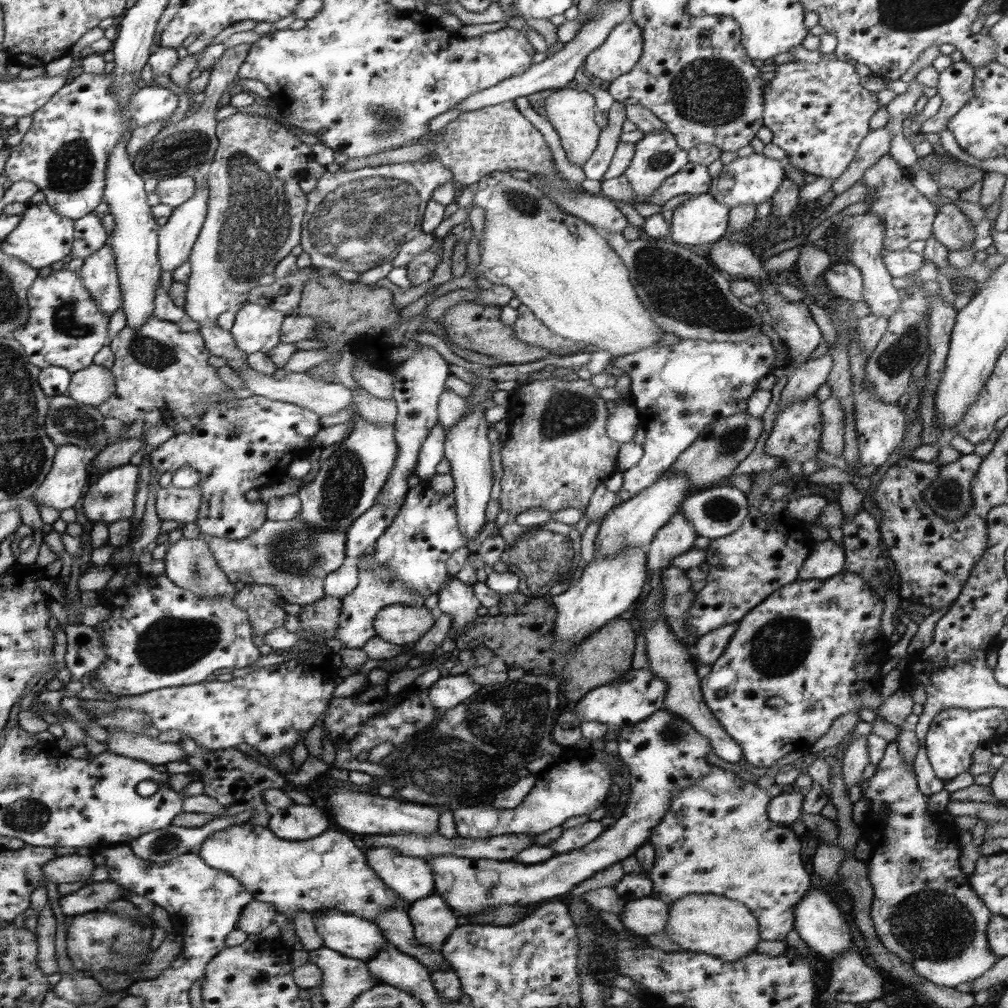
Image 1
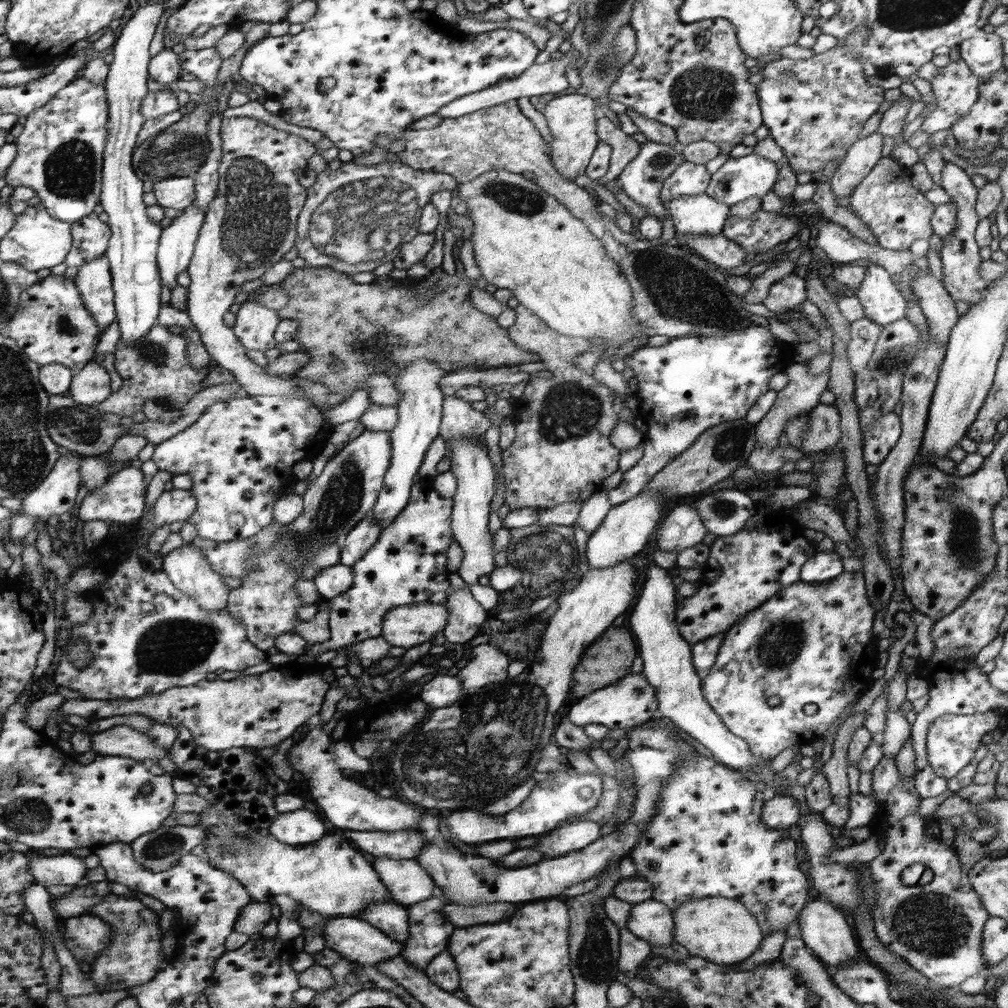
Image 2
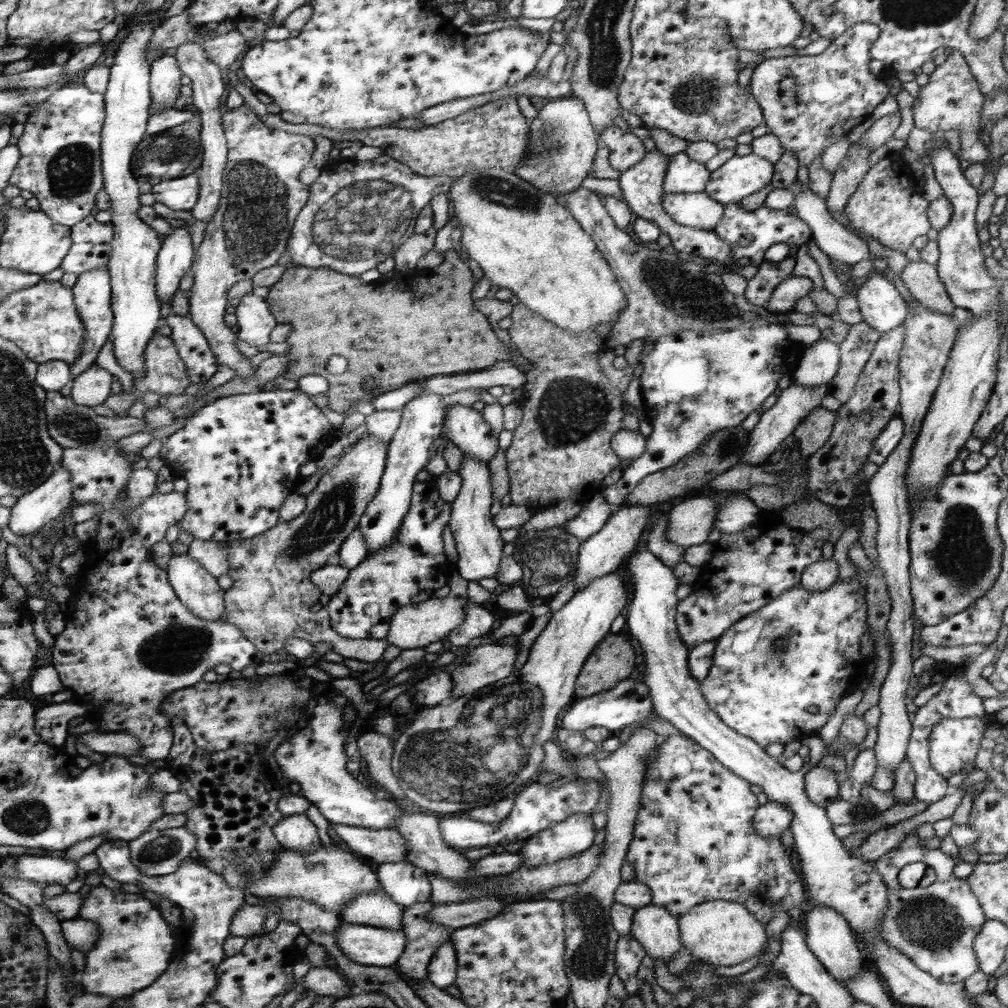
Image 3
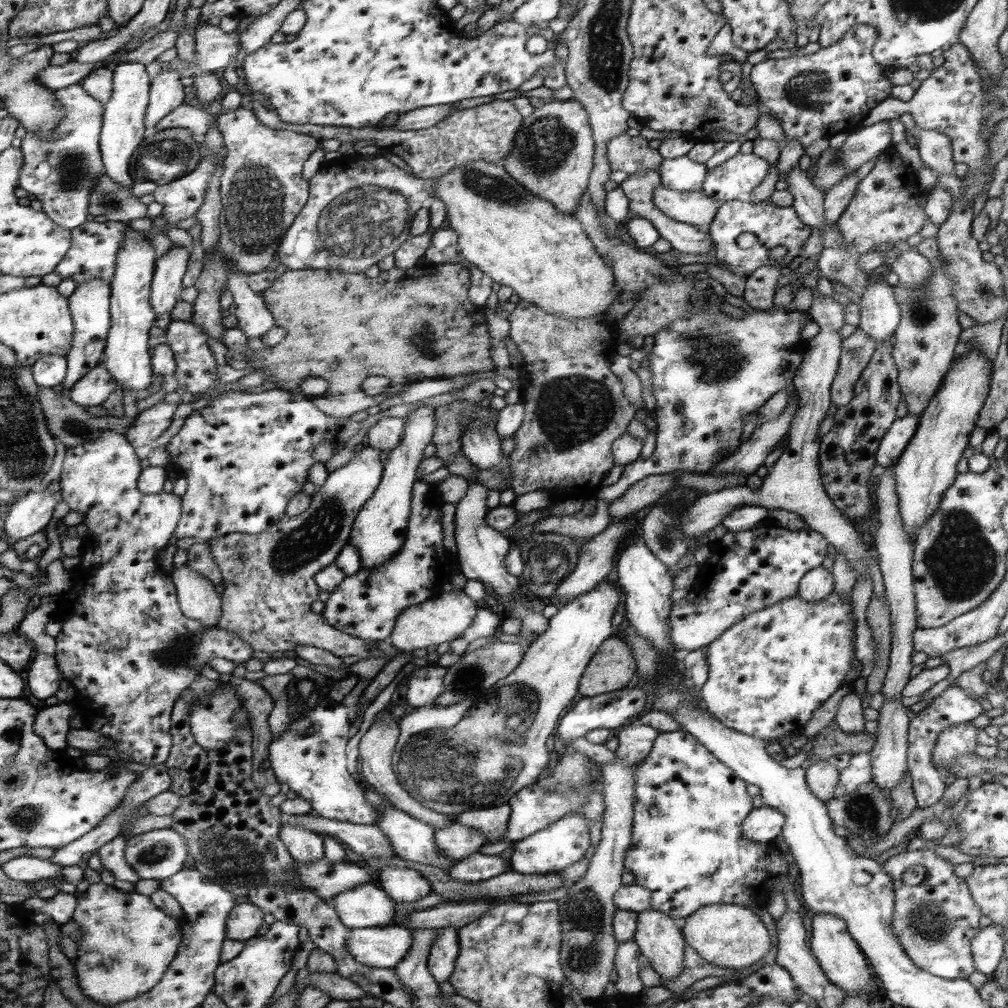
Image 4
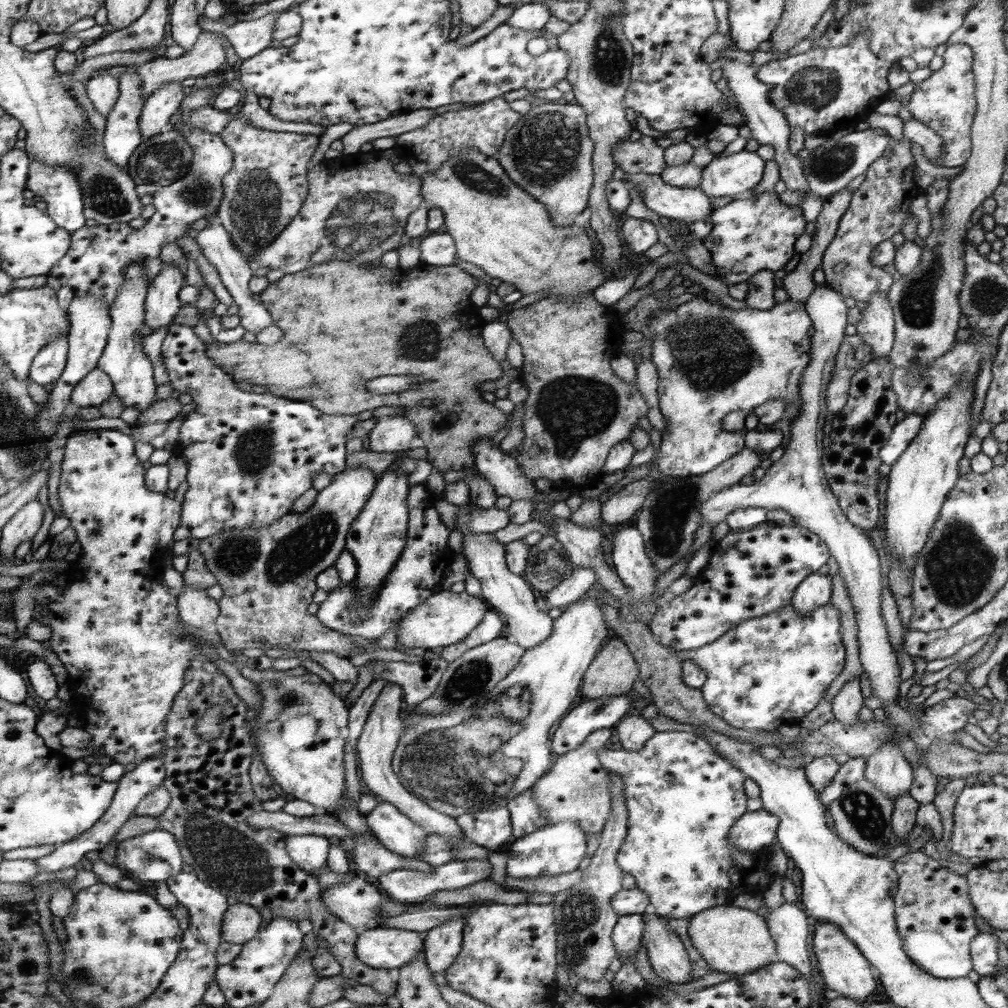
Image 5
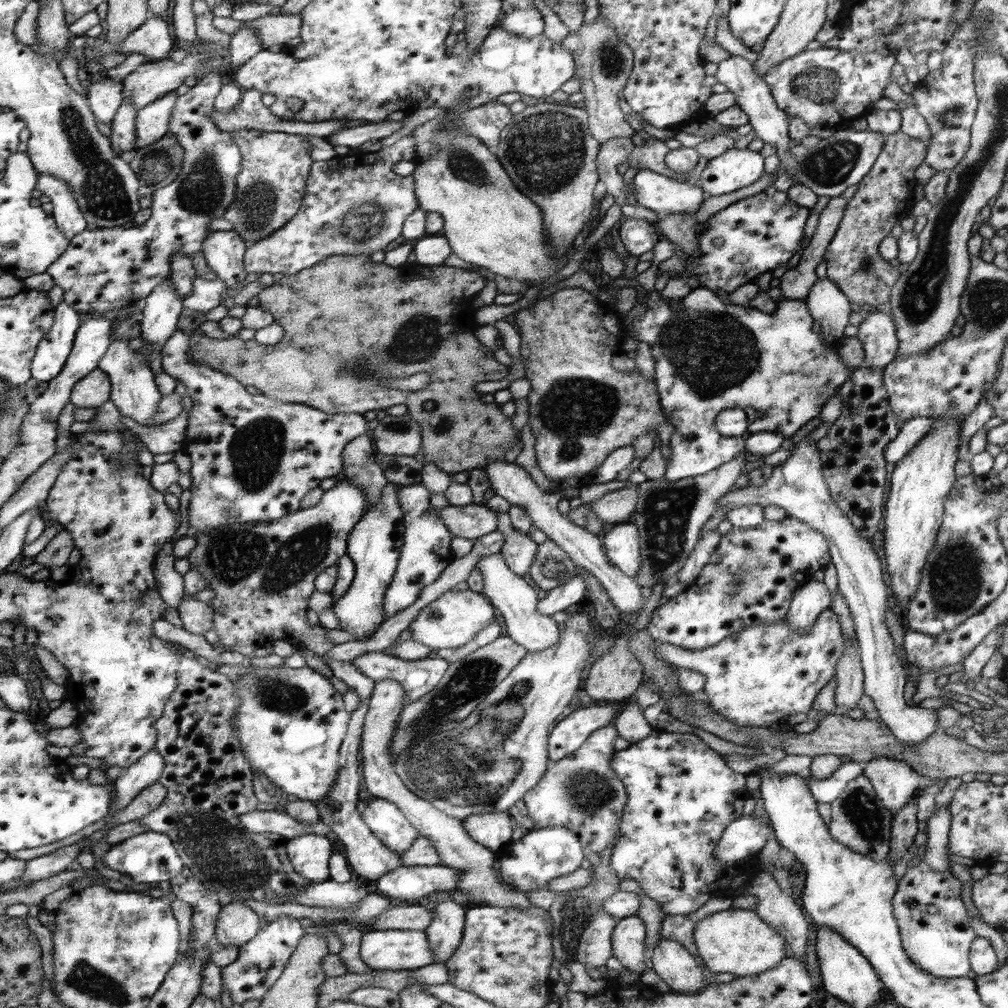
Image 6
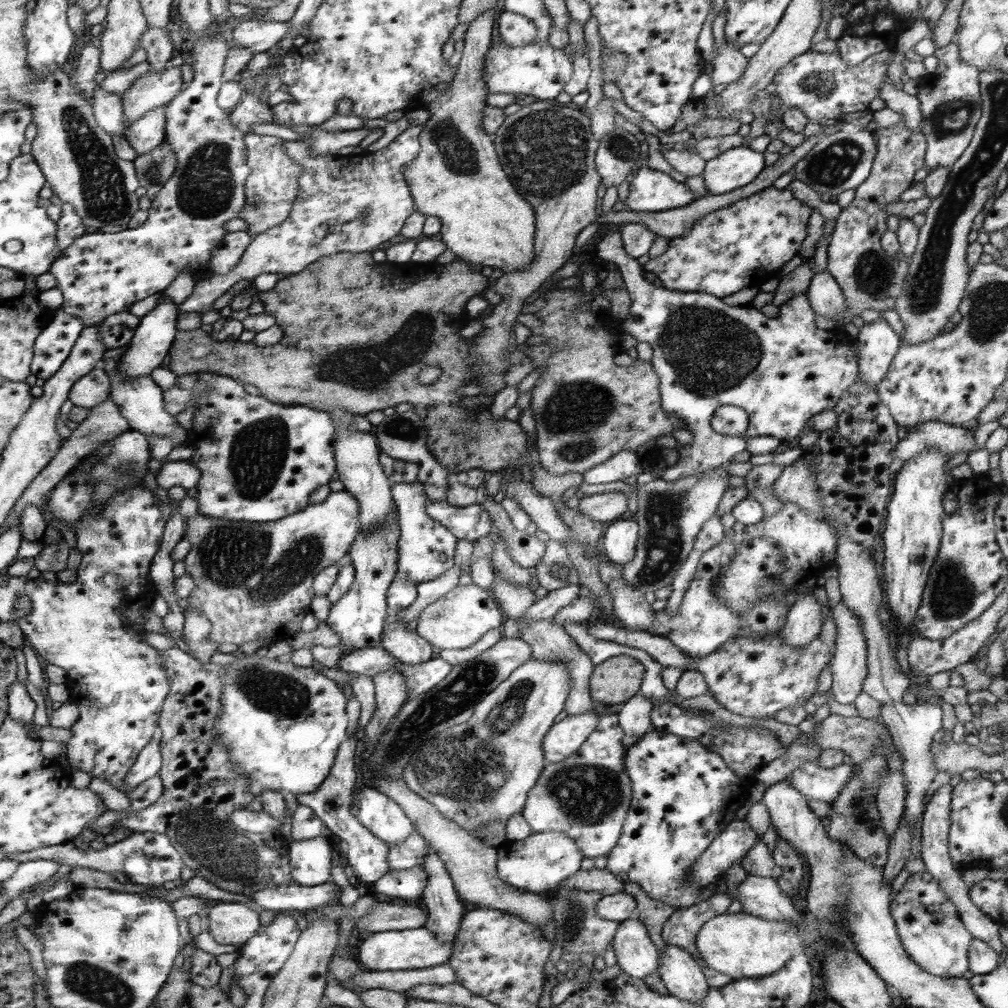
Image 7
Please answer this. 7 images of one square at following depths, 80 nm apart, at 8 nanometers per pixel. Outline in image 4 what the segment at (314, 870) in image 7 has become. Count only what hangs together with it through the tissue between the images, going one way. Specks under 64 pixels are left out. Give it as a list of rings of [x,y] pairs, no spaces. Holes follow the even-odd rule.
[[[287,824],[282,827],[281,840],[292,854],[294,862],[312,864],[325,857],[322,836],[312,830],[306,830],[304,825]]]

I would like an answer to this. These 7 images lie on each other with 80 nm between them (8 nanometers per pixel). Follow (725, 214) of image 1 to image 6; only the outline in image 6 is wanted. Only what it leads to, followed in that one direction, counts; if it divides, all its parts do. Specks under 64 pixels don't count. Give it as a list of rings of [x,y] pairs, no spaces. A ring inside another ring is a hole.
[[[647,168],[635,174],[634,188],[636,193],[630,193],[632,203],[660,215],[694,212],[709,197],[697,183],[682,182]]]

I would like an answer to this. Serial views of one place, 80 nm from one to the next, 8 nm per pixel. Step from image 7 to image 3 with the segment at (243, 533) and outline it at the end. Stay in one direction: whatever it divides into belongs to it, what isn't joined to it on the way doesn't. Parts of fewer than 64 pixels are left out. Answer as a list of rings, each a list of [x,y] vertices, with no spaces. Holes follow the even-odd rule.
[[[365,435],[340,454],[338,463],[324,474],[318,486],[306,495],[306,508],[304,512],[294,520],[279,522],[262,535],[239,540],[226,540],[229,546],[229,563],[231,572],[229,576],[233,580],[232,587],[225,590],[225,614],[224,621],[235,624],[248,640],[253,641],[261,653],[276,652],[286,647],[286,642],[293,638],[302,638],[314,643],[331,644],[331,650],[346,658],[353,658],[360,662],[377,662],[383,657],[388,640],[374,639],[348,639],[338,634],[337,630],[329,623],[324,615],[318,616],[312,612],[311,607],[319,602],[322,594],[312,581],[310,575],[319,568],[326,566],[335,560],[341,548],[341,544],[358,528],[366,507],[380,491],[381,479],[384,477],[385,464],[388,462],[388,445],[378,438]]]

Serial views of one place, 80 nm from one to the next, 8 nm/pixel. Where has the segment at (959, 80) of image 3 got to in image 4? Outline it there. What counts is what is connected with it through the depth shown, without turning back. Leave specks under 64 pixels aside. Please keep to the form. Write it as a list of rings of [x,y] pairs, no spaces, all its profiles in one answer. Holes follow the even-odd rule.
[[[960,42],[958,44],[954,44],[949,48],[945,48],[944,52],[941,54],[941,57],[943,58],[943,62],[939,65],[939,67],[935,67],[935,69],[931,72],[931,75],[926,80],[923,80],[921,82],[921,85],[918,89],[915,90],[914,95],[909,101],[900,101],[895,97],[888,97],[885,98],[882,102],[879,102],[870,112],[869,115],[863,120],[861,126],[872,126],[873,124],[886,121],[886,120],[894,120],[898,119],[902,114],[905,112],[909,112],[912,115],[912,118],[915,122],[916,126],[919,126],[920,128],[928,131],[938,131],[942,134],[945,134],[946,136],[949,136],[952,138],[951,142],[951,148],[952,148],[952,160],[955,161],[955,164],[957,162],[964,162],[964,164],[967,164],[970,168],[970,170],[967,172],[965,177],[968,177],[970,175],[970,171],[974,169],[977,166],[977,162],[981,162],[986,155],[988,155],[988,148],[986,148],[987,144],[984,142],[984,139],[980,136],[981,131],[981,120],[983,120],[983,109],[985,108],[985,96],[983,95],[983,84],[981,83],[981,76],[979,75],[979,70],[974,64],[972,55],[970,55],[970,51],[968,51],[968,48],[964,46],[964,44],[961,44]]]

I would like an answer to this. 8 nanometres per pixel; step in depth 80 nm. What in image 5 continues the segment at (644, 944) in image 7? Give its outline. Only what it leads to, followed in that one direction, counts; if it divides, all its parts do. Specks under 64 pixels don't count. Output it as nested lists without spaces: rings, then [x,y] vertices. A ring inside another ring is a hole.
[[[642,915],[619,916],[611,936],[619,952],[618,958],[635,958],[636,951],[641,946],[643,926]]]

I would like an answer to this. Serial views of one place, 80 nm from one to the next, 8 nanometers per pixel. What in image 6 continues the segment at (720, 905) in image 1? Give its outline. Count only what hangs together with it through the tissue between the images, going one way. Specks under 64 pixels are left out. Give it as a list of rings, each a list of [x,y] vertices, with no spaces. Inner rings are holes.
[[[730,909],[706,916],[694,927],[698,957],[712,973],[756,976],[776,968],[787,957],[787,942],[752,910]]]

